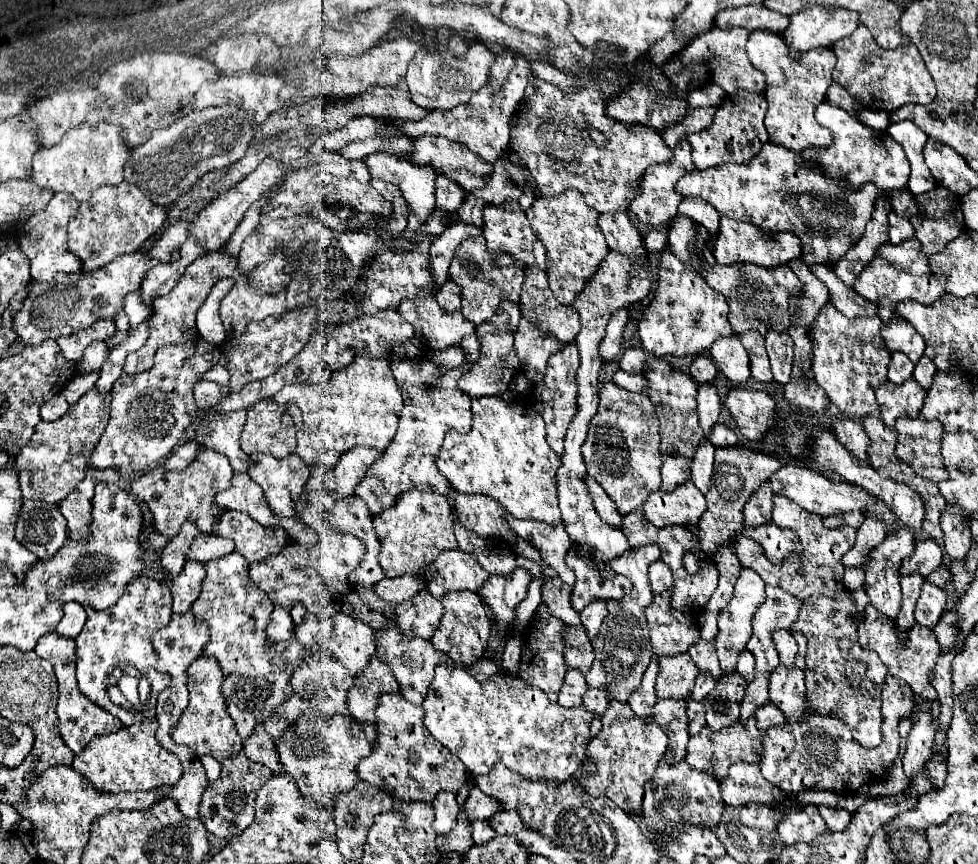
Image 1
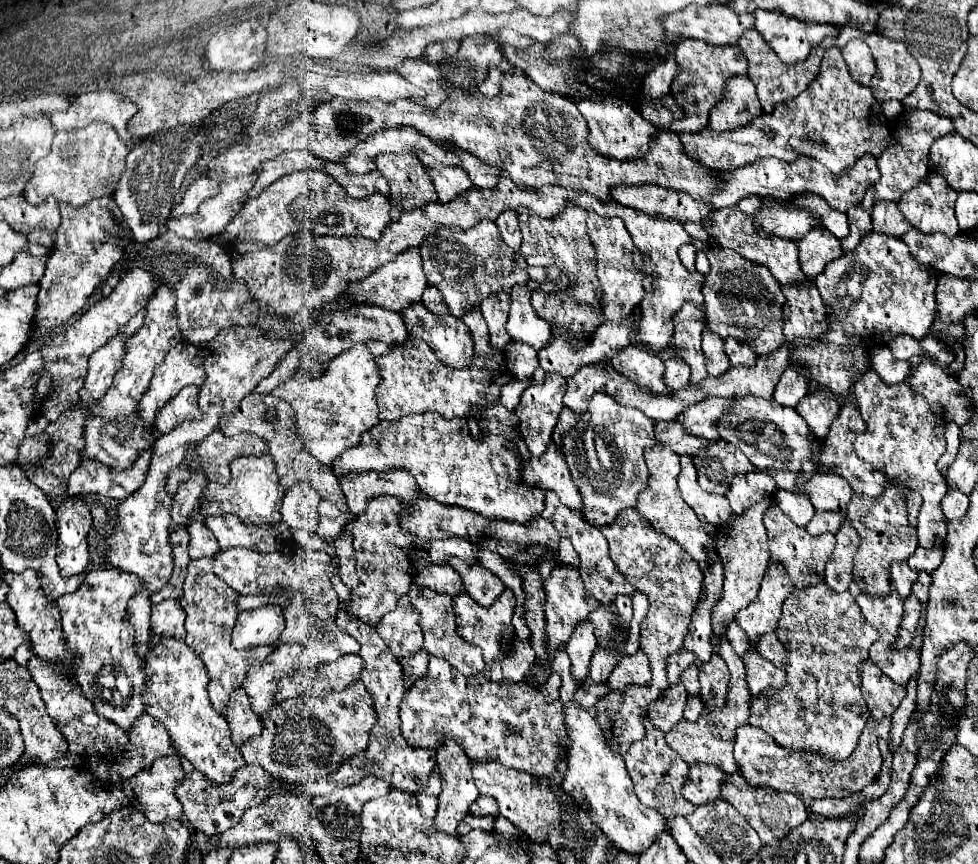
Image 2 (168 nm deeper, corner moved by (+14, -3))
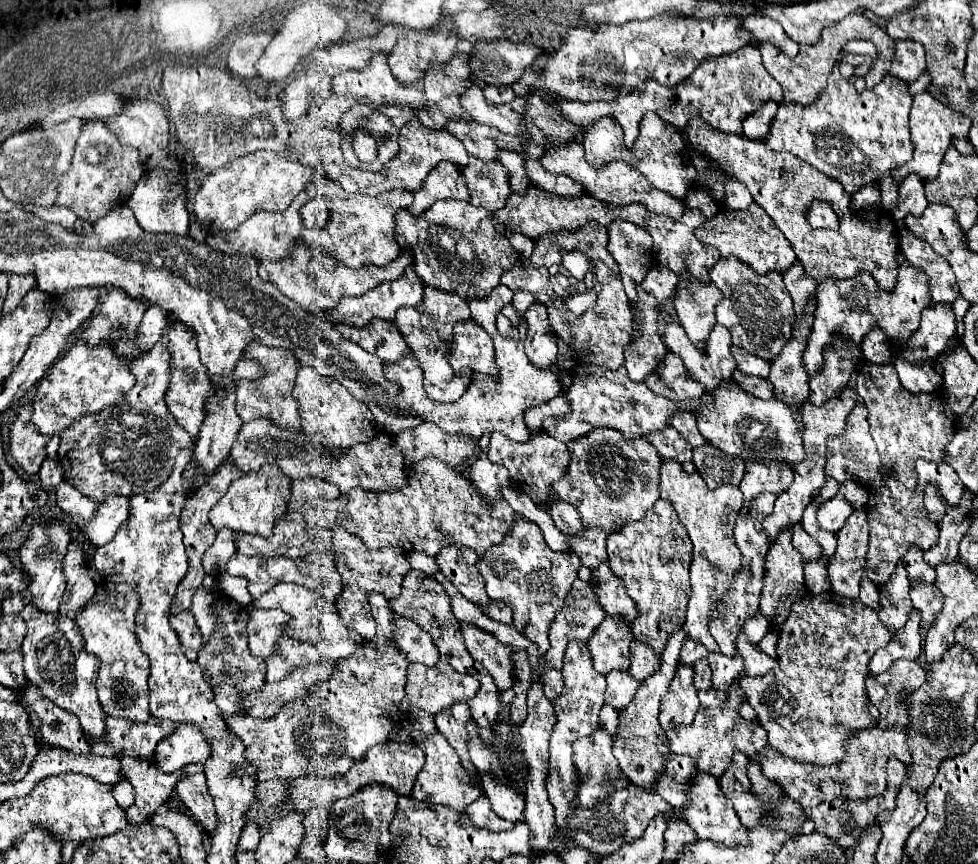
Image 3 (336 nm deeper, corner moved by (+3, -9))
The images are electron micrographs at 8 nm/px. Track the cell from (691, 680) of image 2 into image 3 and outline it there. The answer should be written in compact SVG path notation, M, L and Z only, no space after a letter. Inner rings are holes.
M702 658L700 662L696 662L696 666L694 666L694 686L696 686L696 690L708 690L708 688L712 688L706 658Z

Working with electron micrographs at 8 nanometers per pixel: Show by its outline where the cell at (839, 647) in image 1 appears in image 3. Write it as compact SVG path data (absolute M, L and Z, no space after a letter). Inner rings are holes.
M826 590L822 594L812 594L808 592L804 598L800 598L800 602L794 602L792 608L790 608L790 616L786 618L784 626L780 628L780 640L778 640L778 662L780 662L780 670L776 674L764 674L764 678L748 678L744 676L742 680L742 688L744 692L748 694L748 702L750 706L756 710L758 718L760 718L760 724L766 728L768 732L768 742L784 756L796 760L796 762L802 762L802 764L816 764L816 766L828 766L828 764L838 764L844 760L846 756L846 742L850 738L854 738L860 730L866 730L870 726L876 726L878 720L874 720L870 716L870 710L868 710L868 694L866 694L866 686L864 686L864 680L868 676L868 664L872 660L872 654L878 650L878 648L884 648L888 642L892 640L892 632L878 620L878 614L868 608L862 600L858 598L840 598L838 594L832 594L832 590Z

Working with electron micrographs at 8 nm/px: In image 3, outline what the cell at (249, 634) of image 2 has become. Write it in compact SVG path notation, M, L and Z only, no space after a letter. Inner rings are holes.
M250 610L248 648L252 656L268 658L276 652L276 642L284 634L284 626L292 620L284 610Z

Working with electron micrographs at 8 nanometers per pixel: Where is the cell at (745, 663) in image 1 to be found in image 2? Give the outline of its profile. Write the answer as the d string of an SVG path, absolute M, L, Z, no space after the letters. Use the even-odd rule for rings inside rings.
M735 620L727 628L727 636L729 636L729 642L731 642L733 650L743 658L743 654L749 650L749 638L745 636L745 632L741 632L741 626Z

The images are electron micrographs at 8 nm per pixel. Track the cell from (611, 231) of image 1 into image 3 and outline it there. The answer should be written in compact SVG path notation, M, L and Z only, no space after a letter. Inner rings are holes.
M628 220L608 224L608 252L620 268L620 278L630 304L638 302L638 286L652 270L652 238L646 230Z

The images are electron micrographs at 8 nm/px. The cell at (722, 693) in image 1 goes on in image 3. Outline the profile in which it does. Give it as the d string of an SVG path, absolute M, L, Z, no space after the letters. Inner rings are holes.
M708 654L708 664L712 670L712 686L718 692L728 692L730 684L744 670L742 658L728 658L724 654Z

